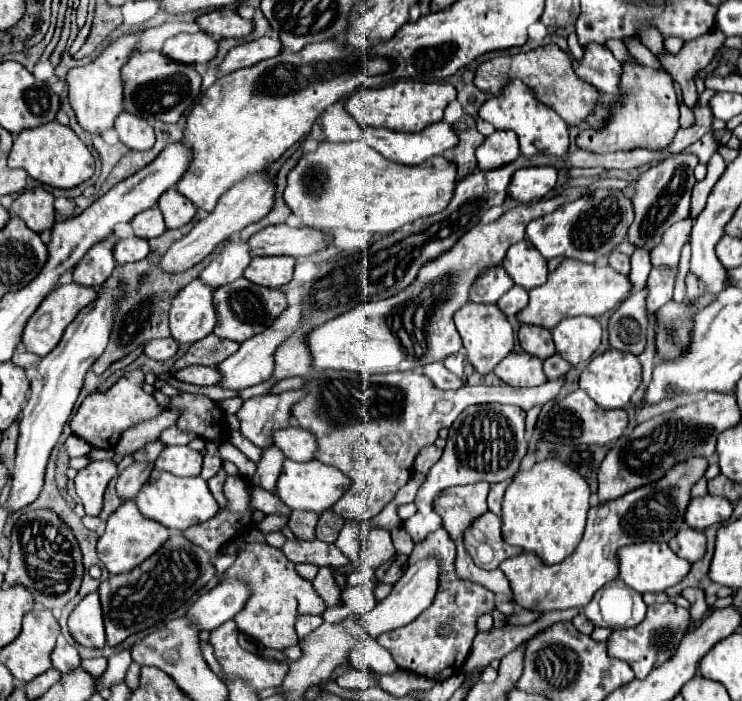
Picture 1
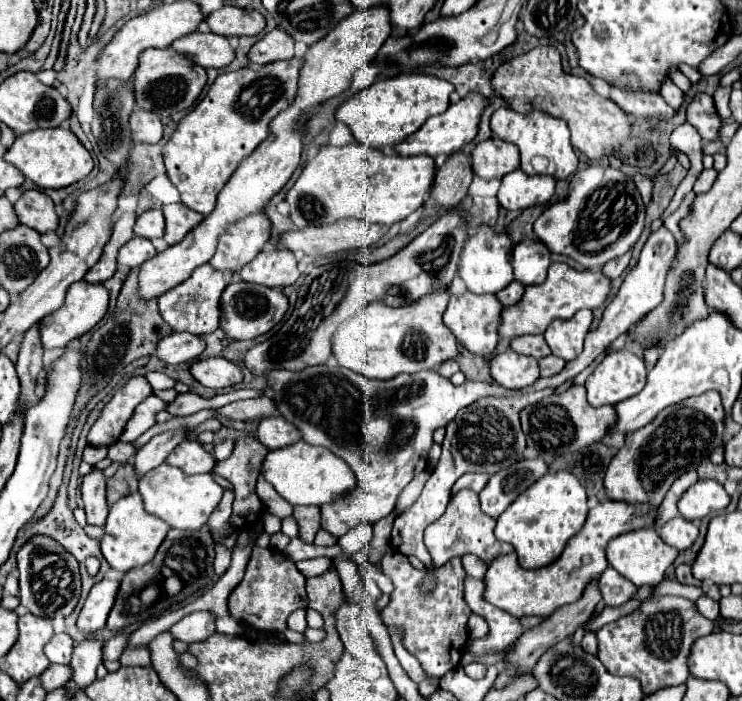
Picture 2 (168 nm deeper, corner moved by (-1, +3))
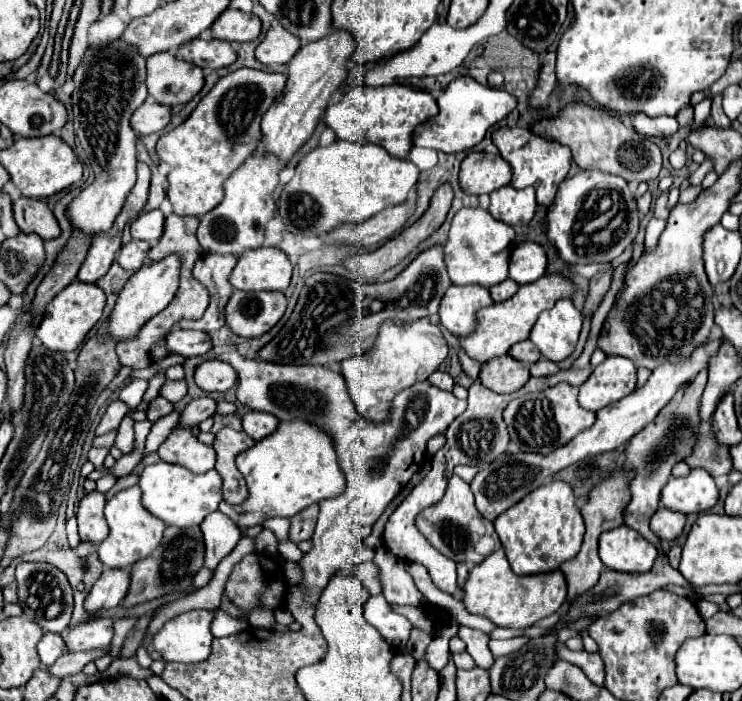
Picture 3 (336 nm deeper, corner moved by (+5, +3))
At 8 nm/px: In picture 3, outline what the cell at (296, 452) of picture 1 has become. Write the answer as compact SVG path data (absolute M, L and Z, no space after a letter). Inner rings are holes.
M246 411L246 415L242 415L242 429L254 441L260 441L260 439L268 437L272 431L276 431L276 427L278 427L278 419L270 413Z

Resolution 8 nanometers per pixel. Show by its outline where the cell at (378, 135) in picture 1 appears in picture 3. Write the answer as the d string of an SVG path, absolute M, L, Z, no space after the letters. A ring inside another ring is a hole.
M462 75L462 77L456 77L454 81L450 81L448 87L442 91L442 95L436 101L438 101L440 113L416 127L414 145L432 147L442 153L460 153L460 151L472 149L474 145L478 145L484 139L486 131L492 125L502 121L516 107L516 99L510 93L492 89L492 87L484 87L468 75Z

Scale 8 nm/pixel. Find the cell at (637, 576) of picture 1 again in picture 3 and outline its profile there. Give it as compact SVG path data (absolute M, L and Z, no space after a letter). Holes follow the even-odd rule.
M620 525L600 535L600 559L608 569L650 571L656 555L656 547L628 525Z

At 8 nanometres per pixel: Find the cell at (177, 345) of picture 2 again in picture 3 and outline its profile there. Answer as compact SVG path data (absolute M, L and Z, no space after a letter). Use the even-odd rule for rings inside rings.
M172 329L166 337L166 345L172 353L180 353L186 357L204 355L212 347L212 339L208 333L202 331L188 331L188 329Z

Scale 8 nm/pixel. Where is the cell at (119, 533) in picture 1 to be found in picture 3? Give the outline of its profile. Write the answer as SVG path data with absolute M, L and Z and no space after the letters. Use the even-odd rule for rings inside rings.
M138 485L128 487L120 493L116 493L104 509L106 521L110 525L110 535L100 543L98 547L98 557L106 567L112 569L122 569L122 567L130 567L136 561L148 557L160 543L162 533L166 529L164 521L160 521L158 517L154 517L150 511L144 509L142 505L142 491Z

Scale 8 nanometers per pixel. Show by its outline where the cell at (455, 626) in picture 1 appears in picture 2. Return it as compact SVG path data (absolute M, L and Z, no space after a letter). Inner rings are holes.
M387 552L382 557L380 566L394 584L388 607L380 611L384 625L402 629L404 649L420 661L428 675L442 677L444 673L456 669L464 655L468 641L468 617L472 615L470 607L466 607L466 601L462 599L462 583L466 579L462 561L454 557L438 569L438 583L432 593L420 591L420 583L426 571L413 568L400 552Z

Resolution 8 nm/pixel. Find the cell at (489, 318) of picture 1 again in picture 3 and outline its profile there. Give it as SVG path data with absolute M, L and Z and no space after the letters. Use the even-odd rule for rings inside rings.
M450 285L440 303L440 323L456 337L474 331L476 311L492 305L488 289L480 285Z

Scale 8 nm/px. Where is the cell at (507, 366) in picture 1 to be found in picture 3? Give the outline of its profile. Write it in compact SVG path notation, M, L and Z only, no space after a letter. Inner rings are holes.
M510 355L494 357L486 361L480 369L480 381L484 387L490 387L498 393L518 391L530 379L528 365L512 359Z

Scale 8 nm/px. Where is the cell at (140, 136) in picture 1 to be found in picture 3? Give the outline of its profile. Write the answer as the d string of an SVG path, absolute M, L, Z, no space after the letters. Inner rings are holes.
M146 101L144 105L138 107L138 111L134 111L130 123L138 135L150 135L162 131L170 123L170 107Z

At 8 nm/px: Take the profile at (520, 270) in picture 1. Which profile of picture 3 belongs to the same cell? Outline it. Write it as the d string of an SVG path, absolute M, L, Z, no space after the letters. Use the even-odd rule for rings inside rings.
M518 243L510 255L510 277L518 285L534 283L546 273L546 253L538 243Z

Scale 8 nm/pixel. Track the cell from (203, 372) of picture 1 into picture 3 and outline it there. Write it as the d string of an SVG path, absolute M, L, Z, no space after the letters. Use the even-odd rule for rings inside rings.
M210 359L210 361L204 361L198 365L198 369L194 373L194 381L202 391L212 393L212 391L226 391L226 389L234 387L238 381L238 375L228 363Z

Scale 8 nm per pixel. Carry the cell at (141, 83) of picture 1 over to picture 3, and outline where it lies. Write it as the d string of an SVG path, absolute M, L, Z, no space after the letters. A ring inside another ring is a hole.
M168 53L148 57L148 93L162 105L188 103L204 87L204 73L200 67L176 59Z

